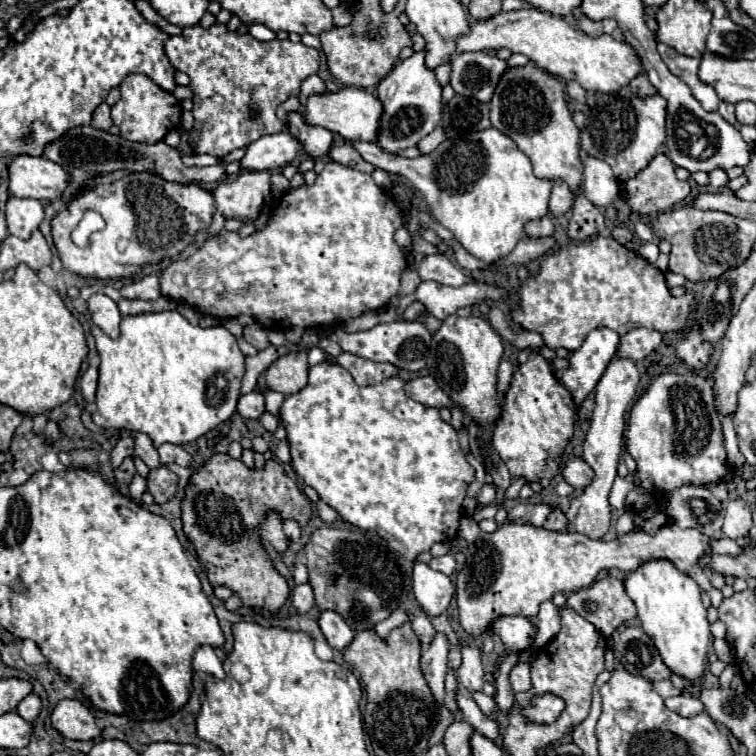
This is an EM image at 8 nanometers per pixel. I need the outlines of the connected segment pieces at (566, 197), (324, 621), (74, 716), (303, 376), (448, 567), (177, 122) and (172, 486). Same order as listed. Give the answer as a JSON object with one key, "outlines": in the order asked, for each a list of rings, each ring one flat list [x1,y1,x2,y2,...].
{"outlines":[[[553,180,553,192,551,192,551,200,549,200,549,210,555,216,563,216,565,212,569,212,573,206,573,192,567,186,567,182,563,180]],[[333,610,321,612,319,626,321,626,321,632,325,634,327,642,331,644,331,648,337,648,337,650,343,650,355,636,355,632,347,626,347,622]],[[71,698,61,700,55,706,51,714,51,724,55,730,71,740,95,740,101,734,93,710,87,704]],[[289,352,281,358,277,358,267,368,267,388,281,392,285,396,295,394,307,386,307,374,309,374,309,362,307,352]],[[447,554,447,556,439,556,439,558,433,558,431,562,429,562,429,566,433,568,433,570,439,570,439,572,443,572,443,574,447,574,447,576,451,576,453,572,455,572,455,558,451,556,451,554]],[[129,74,121,82,121,100,111,108,113,124,119,126,121,138,131,142,145,142,153,144,163,140,169,132,177,130,181,126,181,102,161,86,157,86,149,76,145,74]],[[167,466,153,468,147,476,147,488,157,504,167,502,177,492,177,476]]]}

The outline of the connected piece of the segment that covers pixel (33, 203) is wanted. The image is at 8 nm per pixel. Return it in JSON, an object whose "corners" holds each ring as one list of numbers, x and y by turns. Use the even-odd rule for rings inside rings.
{"corners":[[9,196,7,200,7,228,17,238,29,238,43,220,43,206,33,198]]}

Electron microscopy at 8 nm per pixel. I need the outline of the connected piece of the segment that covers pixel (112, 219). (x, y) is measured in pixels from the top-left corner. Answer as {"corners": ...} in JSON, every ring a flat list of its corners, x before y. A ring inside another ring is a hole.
{"corners":[[137,172,111,184,87,186,53,216,51,236,59,258,69,272,101,280,125,278,137,274,141,266,149,262,177,256,199,232,209,228,213,212,213,194,197,184,167,182,157,174],[85,210,97,210,105,220,105,228,91,236,91,244,87,248,79,248,71,242,71,230,77,226,77,220,81,220]]}

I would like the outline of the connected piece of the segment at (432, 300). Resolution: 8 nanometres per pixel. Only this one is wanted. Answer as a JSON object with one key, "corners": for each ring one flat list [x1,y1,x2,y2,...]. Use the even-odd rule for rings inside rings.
{"corners":[[421,282,415,294,425,304,429,314,441,320,449,314,457,314,459,308,473,306,485,298,499,300,503,296,503,290,491,288,491,286,477,286,473,282,459,286,459,288,443,286,437,282]]}

